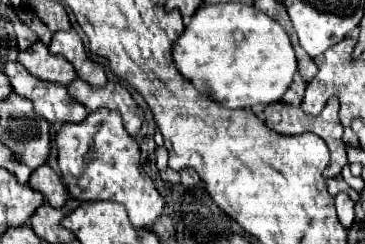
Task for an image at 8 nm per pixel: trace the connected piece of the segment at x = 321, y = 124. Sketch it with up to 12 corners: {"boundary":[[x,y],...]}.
{"boundary":[[326,107],[308,117],[302,131],[326,141],[332,153],[326,179],[338,177],[348,165],[342,141],[342,123],[336,109]]}

